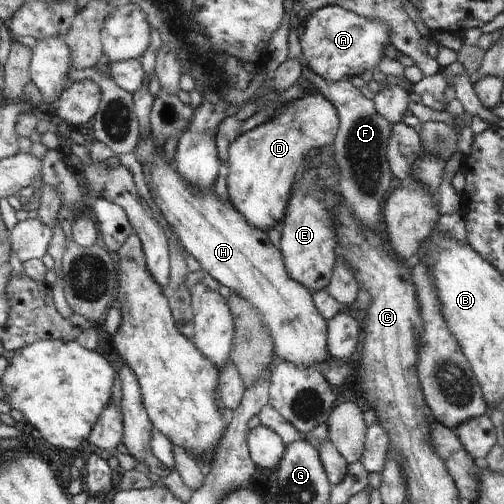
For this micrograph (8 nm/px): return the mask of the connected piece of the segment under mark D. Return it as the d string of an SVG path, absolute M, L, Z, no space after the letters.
M314 90L304 91L299 97L284 103L280 106L277 114L273 114L270 118L269 122L255 126L252 130L237 136L229 144L227 156L223 159L224 164L227 164L224 176L229 202L251 226L255 226L263 232L273 228L283 218L291 188L306 159L317 150L329 148L338 130L338 117L335 108Z

